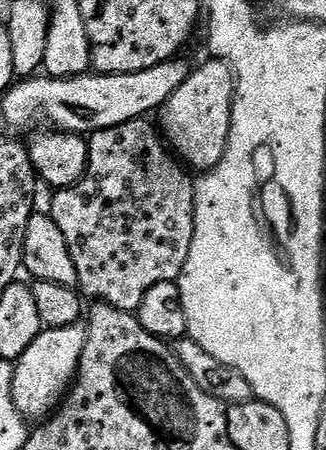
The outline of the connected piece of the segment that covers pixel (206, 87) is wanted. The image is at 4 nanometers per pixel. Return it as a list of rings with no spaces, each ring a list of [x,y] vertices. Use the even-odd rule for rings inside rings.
[[[207,60],[207,63],[205,63],[200,70],[192,69],[190,73],[188,73],[185,84],[181,84],[181,88],[177,88],[177,92],[173,92],[173,96],[169,100],[165,100],[163,107],[158,110],[157,119],[159,118],[159,122],[157,121],[157,126],[168,147],[170,147],[192,171],[209,171],[218,164],[221,156],[225,156],[234,99],[235,75],[229,72],[227,63],[222,60]]]

